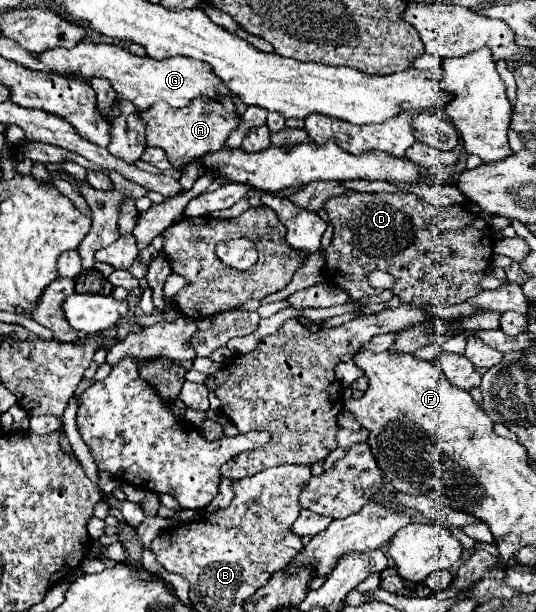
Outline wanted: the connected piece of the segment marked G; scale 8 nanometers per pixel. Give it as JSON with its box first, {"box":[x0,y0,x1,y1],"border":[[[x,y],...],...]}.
{"box":[31,42,233,112],"border":[[[79,42],[75,48],[51,48],[41,54],[31,54],[37,56],[45,66],[49,66],[55,72],[63,72],[67,76],[79,76],[83,80],[91,78],[105,78],[113,90],[117,92],[119,100],[129,100],[133,106],[143,112],[155,102],[163,100],[173,108],[183,108],[187,106],[193,98],[197,96],[207,96],[219,100],[223,94],[233,96],[225,84],[203,64],[201,60],[191,60],[185,56],[175,56],[167,60],[155,60],[155,58],[139,58],[131,54],[129,50],[117,46],[117,44],[93,44],[93,42]]]}

